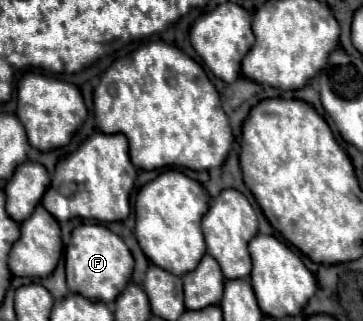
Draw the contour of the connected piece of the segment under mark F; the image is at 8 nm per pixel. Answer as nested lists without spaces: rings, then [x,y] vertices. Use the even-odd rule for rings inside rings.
[[[82,224],[72,230],[70,246],[66,248],[66,282],[70,292],[80,292],[90,300],[112,302],[124,290],[132,276],[132,254],[120,236],[102,224]]]

